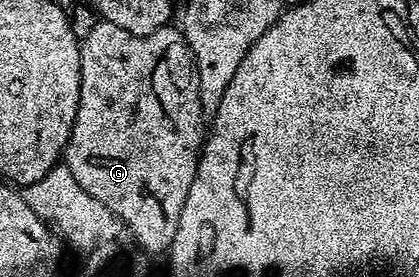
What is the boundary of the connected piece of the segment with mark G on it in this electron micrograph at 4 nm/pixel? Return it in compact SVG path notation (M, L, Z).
M98 20L95 28L91 28L91 33L80 39L81 91L79 92L77 115L73 121L71 136L68 144L65 145L63 155L63 165L69 169L71 176L75 176L75 180L79 180L79 188L83 188L83 192L95 196L95 200L99 200L99 204L106 206L128 228L132 241L138 242L137 246L149 256L164 255L173 245L173 237L179 228L179 216L183 212L183 204L187 204L187 192L191 188L191 180L195 180L197 160L201 156L203 139L207 134L207 118L201 105L197 62L193 59L193 53L184 33L180 29L173 29L172 25L167 25L162 30L151 32L151 36L135 36L131 32L127 32L127 28L119 28L119 24Z

